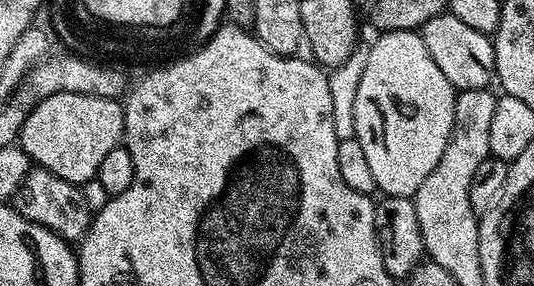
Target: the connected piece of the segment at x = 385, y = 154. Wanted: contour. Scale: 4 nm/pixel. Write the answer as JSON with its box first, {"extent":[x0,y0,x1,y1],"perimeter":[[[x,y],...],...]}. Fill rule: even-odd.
{"extent":[354,29,457,198],"perimeter":[[[392,29],[378,36],[370,42],[369,63],[357,86],[354,136],[369,158],[376,190],[389,197],[414,198],[449,143],[457,90],[433,63],[422,32]]]}

